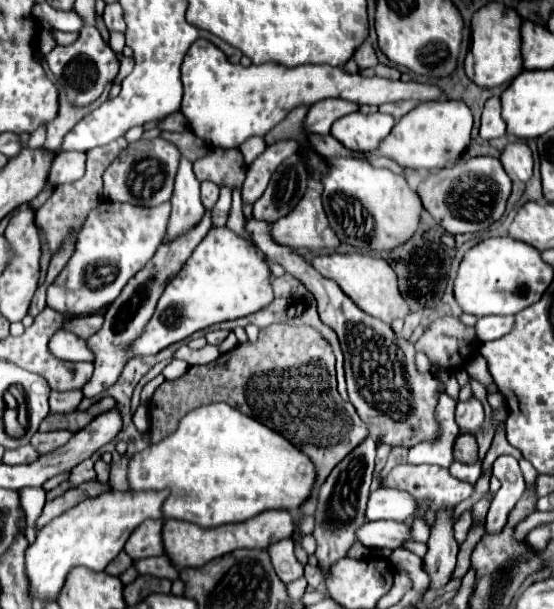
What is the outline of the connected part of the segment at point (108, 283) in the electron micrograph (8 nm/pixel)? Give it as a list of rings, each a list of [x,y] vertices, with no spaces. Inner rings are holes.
[[[102,201],[96,211],[92,211],[78,235],[76,251],[62,269],[60,277],[54,279],[54,283],[46,291],[46,303],[50,309],[60,313],[74,313],[74,315],[92,315],[106,309],[122,291],[122,287],[128,283],[132,275],[136,275],[138,269],[142,269],[158,249],[158,245],[166,237],[166,227],[170,219],[170,203],[162,203],[152,209],[134,207],[128,203],[110,203]]]

